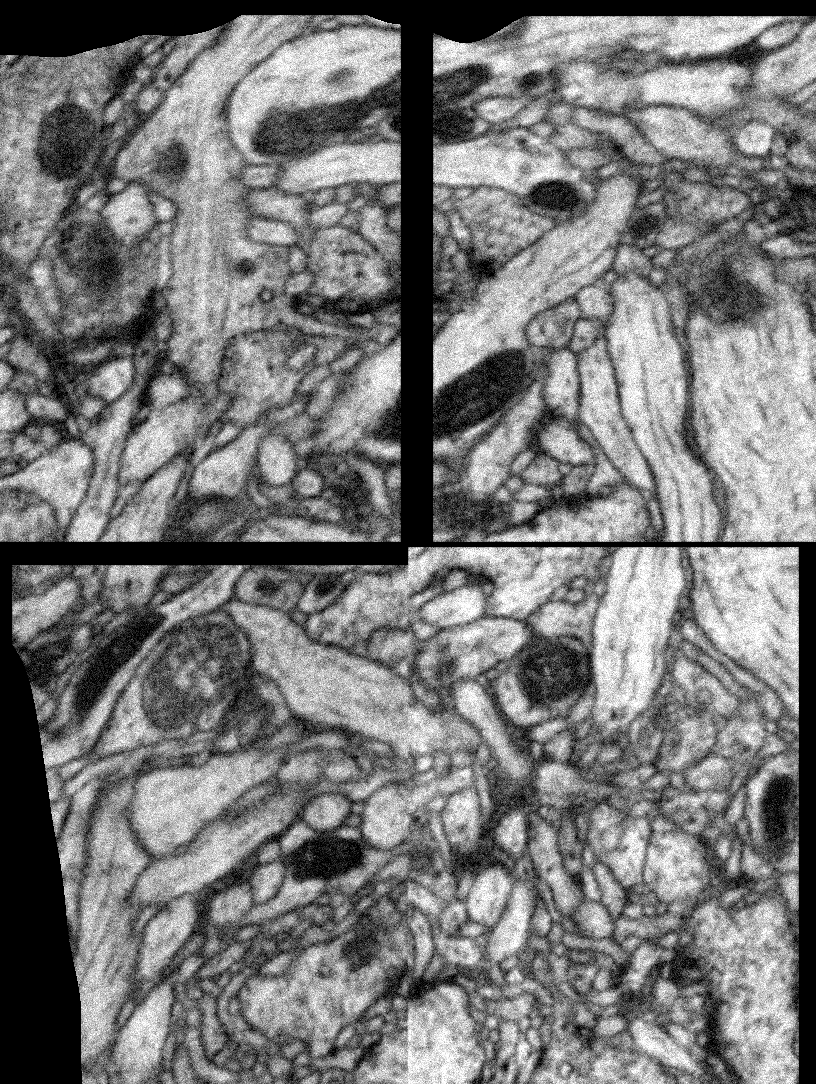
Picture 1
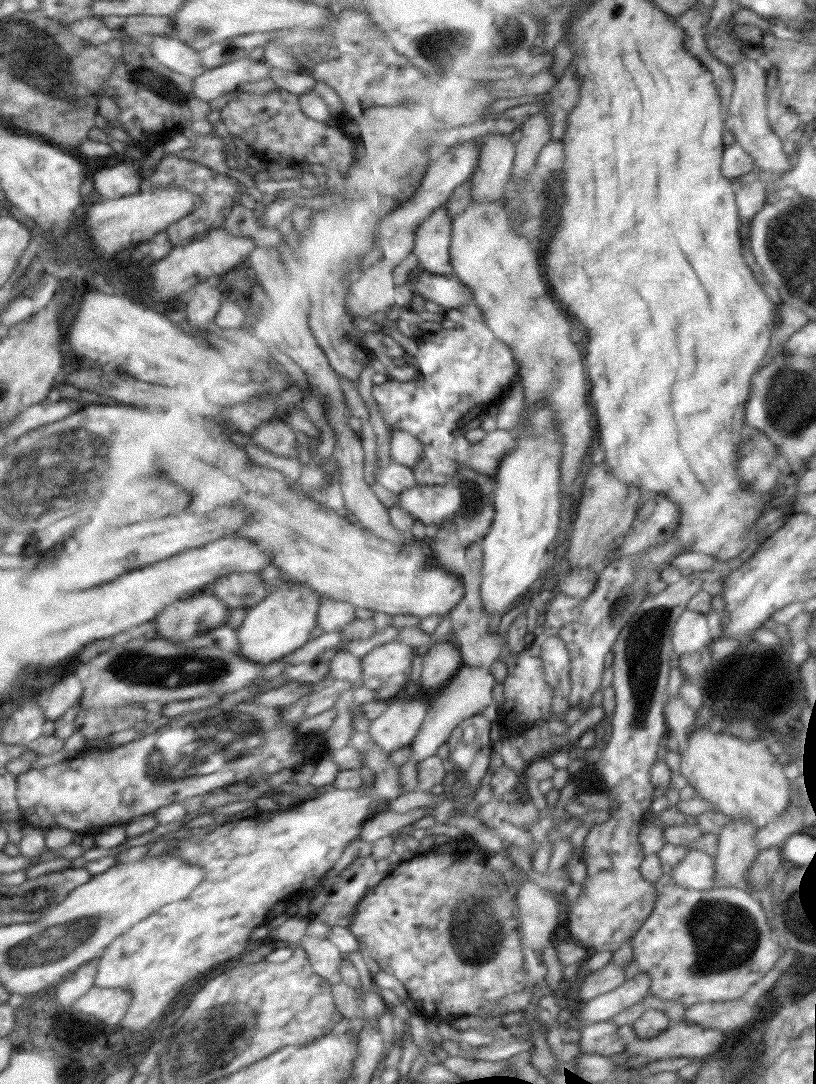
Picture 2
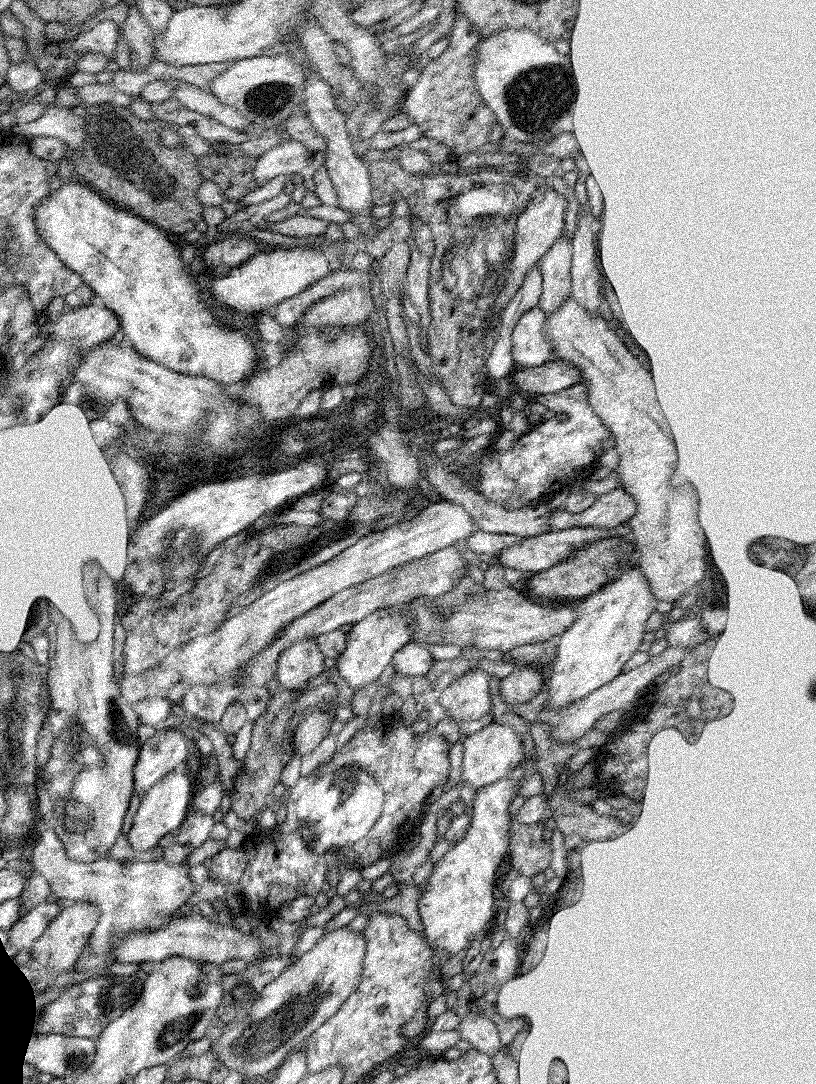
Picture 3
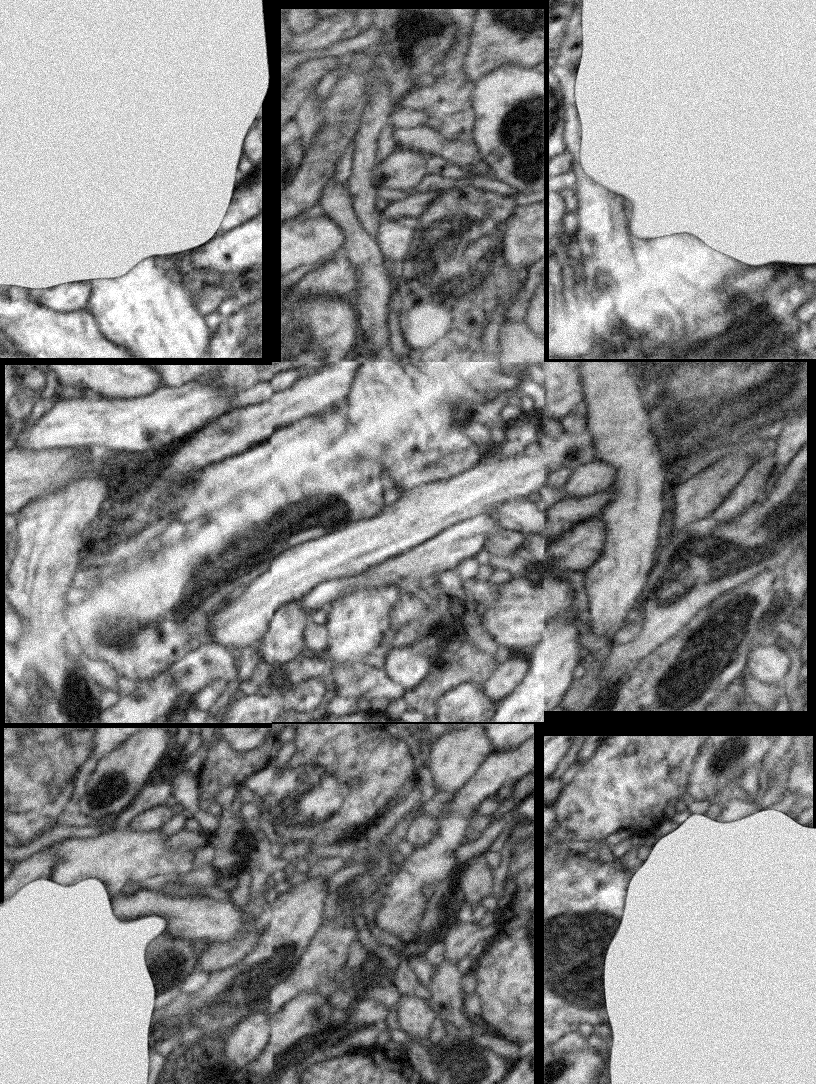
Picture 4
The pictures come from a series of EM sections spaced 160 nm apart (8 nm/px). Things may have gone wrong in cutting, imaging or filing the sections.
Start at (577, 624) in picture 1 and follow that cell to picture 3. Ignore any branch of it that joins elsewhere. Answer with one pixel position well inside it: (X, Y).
(615, 508)

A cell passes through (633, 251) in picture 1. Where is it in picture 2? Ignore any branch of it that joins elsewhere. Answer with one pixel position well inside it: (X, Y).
(537, 134)

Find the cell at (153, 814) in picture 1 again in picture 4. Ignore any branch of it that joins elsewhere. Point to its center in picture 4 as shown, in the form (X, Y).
(419, 516)

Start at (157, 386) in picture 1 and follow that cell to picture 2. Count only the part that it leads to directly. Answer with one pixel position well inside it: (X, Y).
(110, 184)

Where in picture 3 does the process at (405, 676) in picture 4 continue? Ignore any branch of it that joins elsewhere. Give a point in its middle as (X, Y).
(412, 660)

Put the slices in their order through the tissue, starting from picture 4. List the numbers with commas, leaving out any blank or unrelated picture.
4, 3, 2, 1

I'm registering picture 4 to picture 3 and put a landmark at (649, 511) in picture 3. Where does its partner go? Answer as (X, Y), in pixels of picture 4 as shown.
(606, 495)

